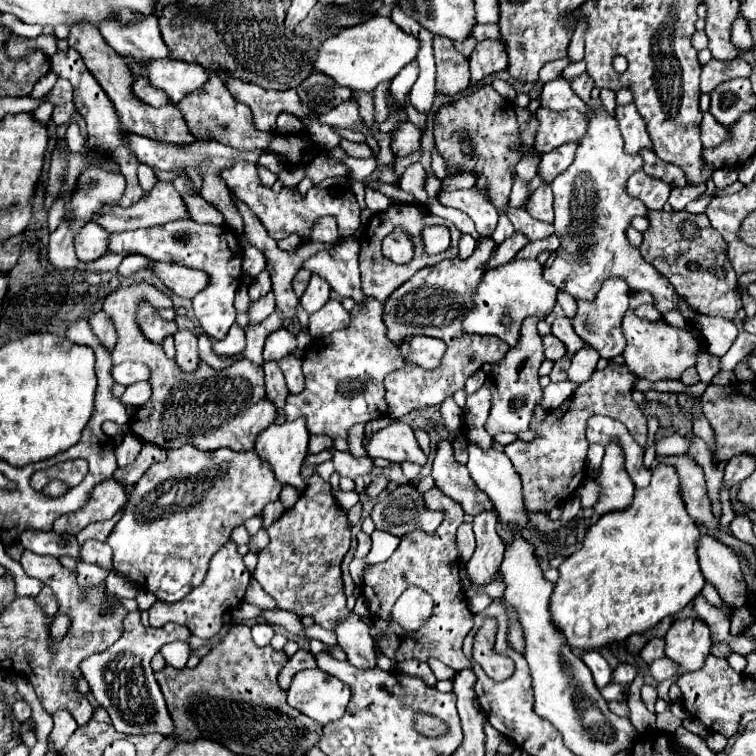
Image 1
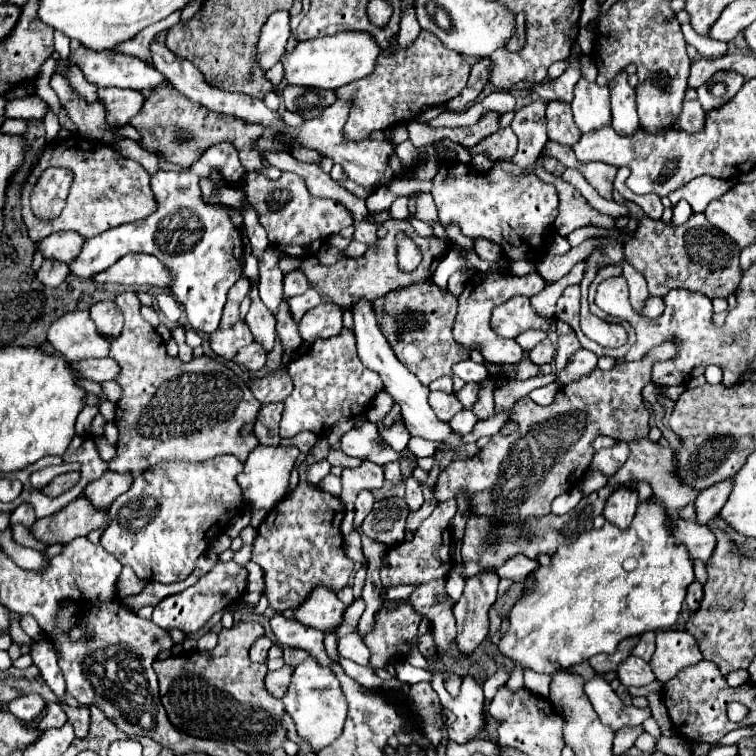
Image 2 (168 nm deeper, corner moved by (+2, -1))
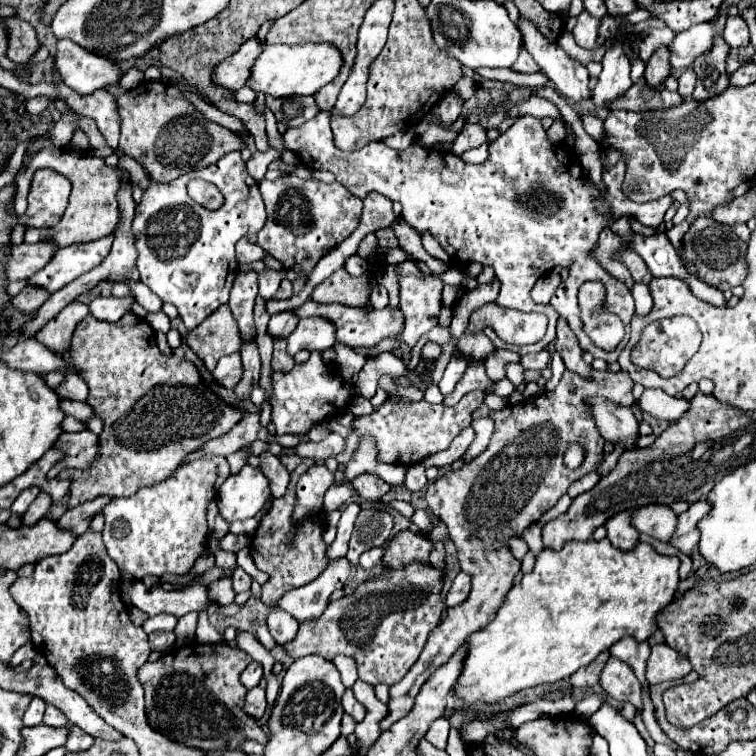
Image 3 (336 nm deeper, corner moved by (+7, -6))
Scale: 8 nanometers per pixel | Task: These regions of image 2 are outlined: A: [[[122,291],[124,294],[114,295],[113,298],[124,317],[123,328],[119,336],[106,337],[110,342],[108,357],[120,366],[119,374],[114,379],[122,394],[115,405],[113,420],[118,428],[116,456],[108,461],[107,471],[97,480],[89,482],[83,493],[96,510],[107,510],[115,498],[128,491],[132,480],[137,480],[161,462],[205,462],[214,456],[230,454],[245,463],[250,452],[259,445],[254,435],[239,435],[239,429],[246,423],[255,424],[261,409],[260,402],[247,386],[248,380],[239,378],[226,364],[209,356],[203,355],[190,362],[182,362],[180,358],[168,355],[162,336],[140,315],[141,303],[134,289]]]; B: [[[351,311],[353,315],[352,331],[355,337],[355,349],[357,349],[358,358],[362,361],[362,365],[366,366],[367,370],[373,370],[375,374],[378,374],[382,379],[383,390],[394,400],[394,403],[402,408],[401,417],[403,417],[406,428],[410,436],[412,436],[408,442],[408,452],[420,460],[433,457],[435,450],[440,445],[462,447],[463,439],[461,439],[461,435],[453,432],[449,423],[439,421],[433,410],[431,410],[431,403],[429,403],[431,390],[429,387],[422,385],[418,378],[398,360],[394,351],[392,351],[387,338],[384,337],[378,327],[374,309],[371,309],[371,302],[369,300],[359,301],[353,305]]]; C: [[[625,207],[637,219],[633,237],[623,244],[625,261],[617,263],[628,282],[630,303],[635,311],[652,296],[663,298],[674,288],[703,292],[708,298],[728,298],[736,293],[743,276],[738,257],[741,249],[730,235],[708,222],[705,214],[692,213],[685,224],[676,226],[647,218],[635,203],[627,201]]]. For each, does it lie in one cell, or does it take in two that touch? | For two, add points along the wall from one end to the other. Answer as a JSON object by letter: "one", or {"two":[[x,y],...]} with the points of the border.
{"A":{"two":[[107,471],[125,473],[132,479]]},"B":{"two":[[412,437],[418,435],[437,441],[440,444]]},"C":{"two":[[624,261],[627,261],[643,277],[646,282],[646,288],[651,294]]}}

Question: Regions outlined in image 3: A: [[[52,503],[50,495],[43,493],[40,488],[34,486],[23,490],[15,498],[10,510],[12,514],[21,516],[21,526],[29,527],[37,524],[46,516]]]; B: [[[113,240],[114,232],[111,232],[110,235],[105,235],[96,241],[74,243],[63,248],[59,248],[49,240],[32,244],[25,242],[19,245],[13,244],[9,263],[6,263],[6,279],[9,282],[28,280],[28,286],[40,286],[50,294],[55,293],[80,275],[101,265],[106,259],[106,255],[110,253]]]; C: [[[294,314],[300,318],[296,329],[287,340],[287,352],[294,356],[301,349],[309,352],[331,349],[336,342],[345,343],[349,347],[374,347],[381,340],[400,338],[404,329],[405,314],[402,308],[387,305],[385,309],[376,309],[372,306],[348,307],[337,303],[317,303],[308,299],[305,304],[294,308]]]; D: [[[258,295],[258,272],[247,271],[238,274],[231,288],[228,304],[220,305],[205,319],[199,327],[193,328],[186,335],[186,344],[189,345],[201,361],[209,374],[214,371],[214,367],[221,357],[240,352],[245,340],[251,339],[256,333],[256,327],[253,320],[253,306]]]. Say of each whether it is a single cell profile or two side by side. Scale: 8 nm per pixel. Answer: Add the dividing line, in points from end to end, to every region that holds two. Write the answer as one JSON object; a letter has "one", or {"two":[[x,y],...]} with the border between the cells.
{"A":{"two":[[40,491],[28,504],[21,516]]},"B":{"two":[[60,248],[39,270],[27,279]]},"C":{"two":[[300,318],[307,316],[327,318],[333,323],[333,327],[336,330],[336,341]]},"D":{"two":[[228,304],[239,327],[243,342]]}}

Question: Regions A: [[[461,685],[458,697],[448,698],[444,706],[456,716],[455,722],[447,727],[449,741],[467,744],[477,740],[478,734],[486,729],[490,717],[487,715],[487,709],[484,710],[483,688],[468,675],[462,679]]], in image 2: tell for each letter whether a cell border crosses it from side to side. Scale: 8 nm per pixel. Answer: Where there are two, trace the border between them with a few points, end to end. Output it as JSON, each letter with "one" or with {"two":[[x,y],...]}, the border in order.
{"A":"one"}

